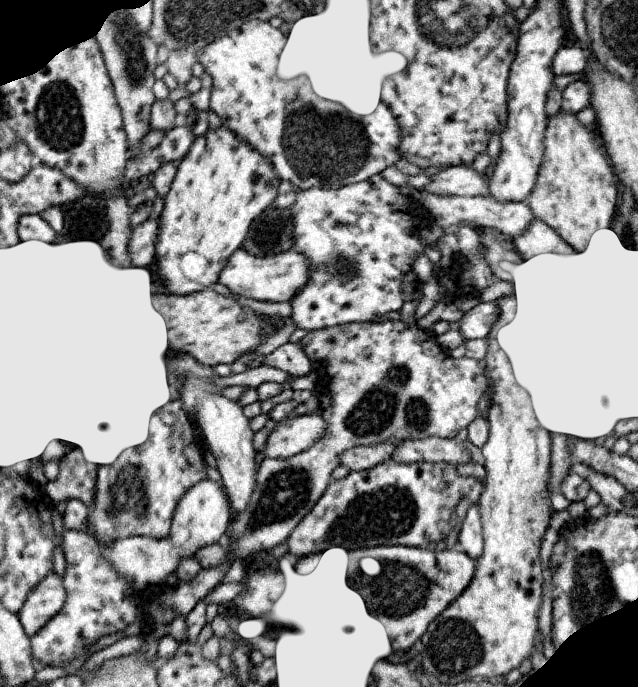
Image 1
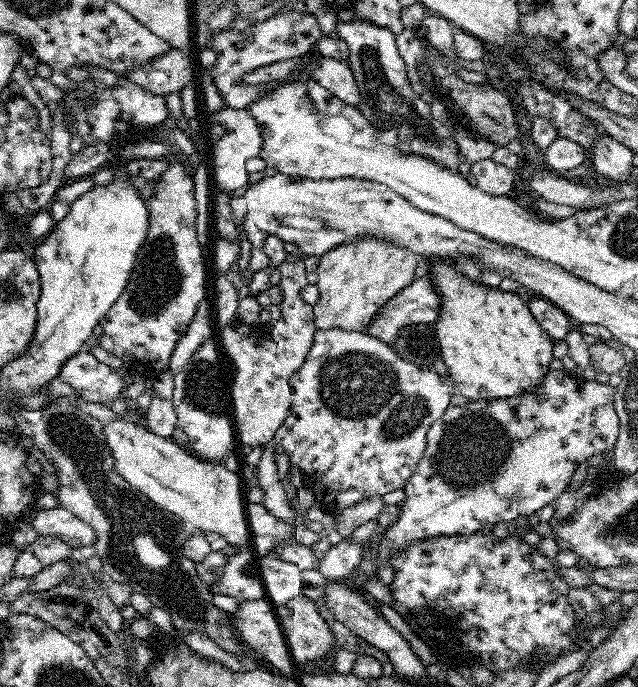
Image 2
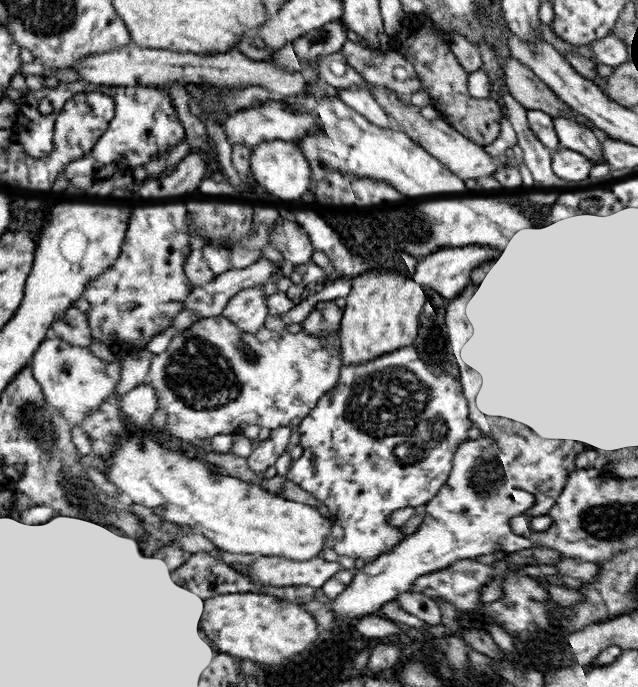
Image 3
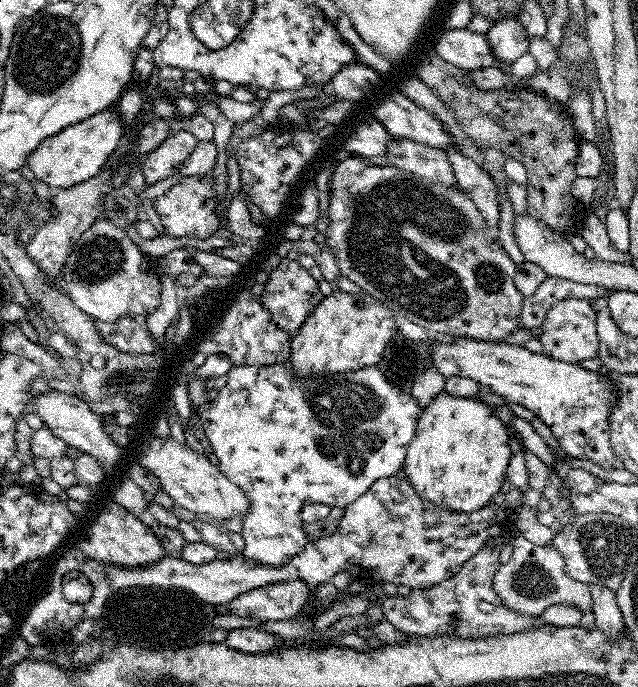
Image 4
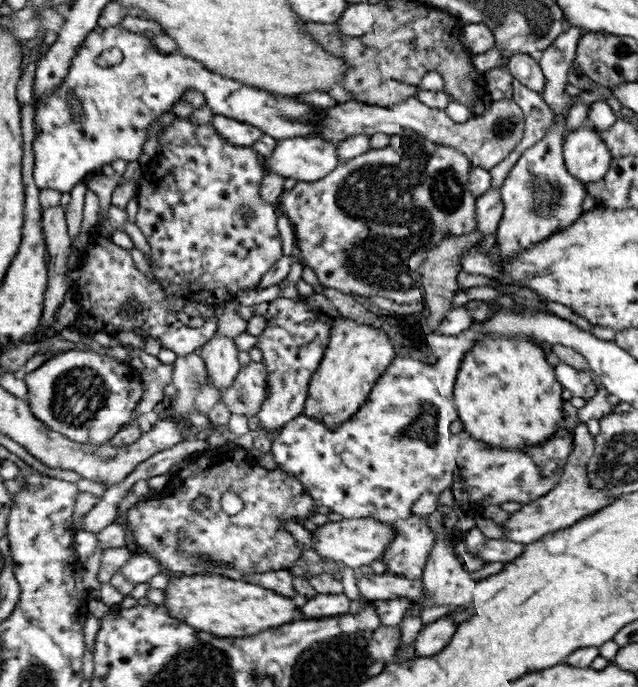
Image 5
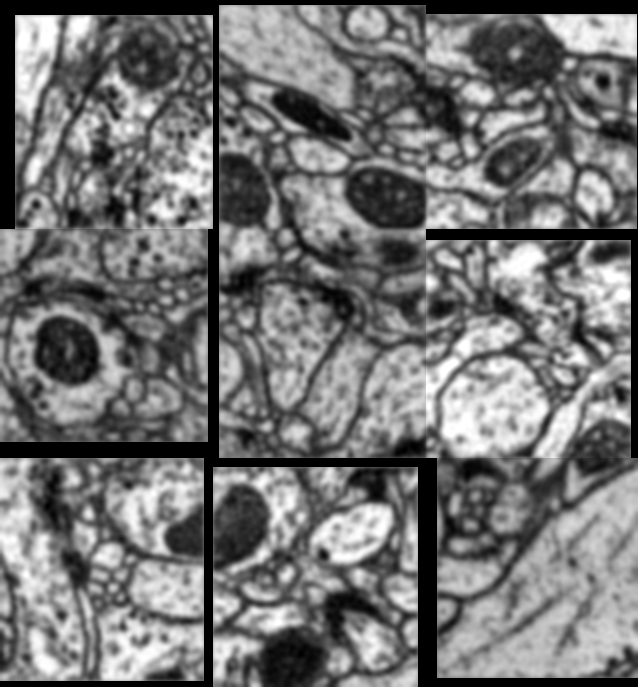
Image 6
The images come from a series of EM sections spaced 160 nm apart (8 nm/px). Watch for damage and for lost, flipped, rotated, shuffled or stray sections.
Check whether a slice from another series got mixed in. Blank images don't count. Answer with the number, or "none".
none

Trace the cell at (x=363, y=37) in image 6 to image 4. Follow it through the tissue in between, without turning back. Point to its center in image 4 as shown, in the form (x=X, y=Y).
(x=466, y=49)

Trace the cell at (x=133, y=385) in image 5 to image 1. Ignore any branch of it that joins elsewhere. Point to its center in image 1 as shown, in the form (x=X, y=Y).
(x=471, y=540)

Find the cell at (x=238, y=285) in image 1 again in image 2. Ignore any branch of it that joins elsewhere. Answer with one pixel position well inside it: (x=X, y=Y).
(x=418, y=303)

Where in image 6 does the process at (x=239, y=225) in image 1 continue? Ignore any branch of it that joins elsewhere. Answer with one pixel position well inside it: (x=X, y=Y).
(x=492, y=408)

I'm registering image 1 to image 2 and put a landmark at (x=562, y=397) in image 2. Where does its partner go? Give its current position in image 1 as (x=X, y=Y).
(x=237, y=94)

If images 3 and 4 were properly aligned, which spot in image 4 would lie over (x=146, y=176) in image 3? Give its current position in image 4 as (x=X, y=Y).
(x=262, y=95)

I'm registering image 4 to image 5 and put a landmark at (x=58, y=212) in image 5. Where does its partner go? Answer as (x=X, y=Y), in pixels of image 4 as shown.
(x=161, y=87)

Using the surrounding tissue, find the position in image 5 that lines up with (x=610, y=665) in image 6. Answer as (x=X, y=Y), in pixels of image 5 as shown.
(x=595, y=640)

